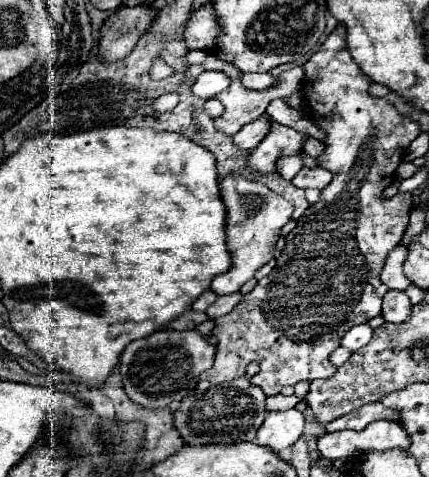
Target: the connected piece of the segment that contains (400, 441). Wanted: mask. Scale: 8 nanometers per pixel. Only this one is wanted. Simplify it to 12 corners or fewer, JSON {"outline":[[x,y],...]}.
{"outline":[[379,420],[364,431],[334,431],[318,439],[336,461],[366,451],[408,449],[398,423]]}

